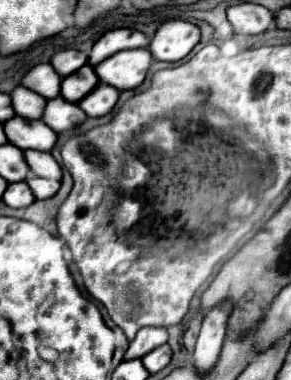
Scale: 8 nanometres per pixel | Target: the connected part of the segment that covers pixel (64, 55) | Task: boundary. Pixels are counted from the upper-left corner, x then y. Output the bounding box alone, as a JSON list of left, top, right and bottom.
[52,49,88,77]

